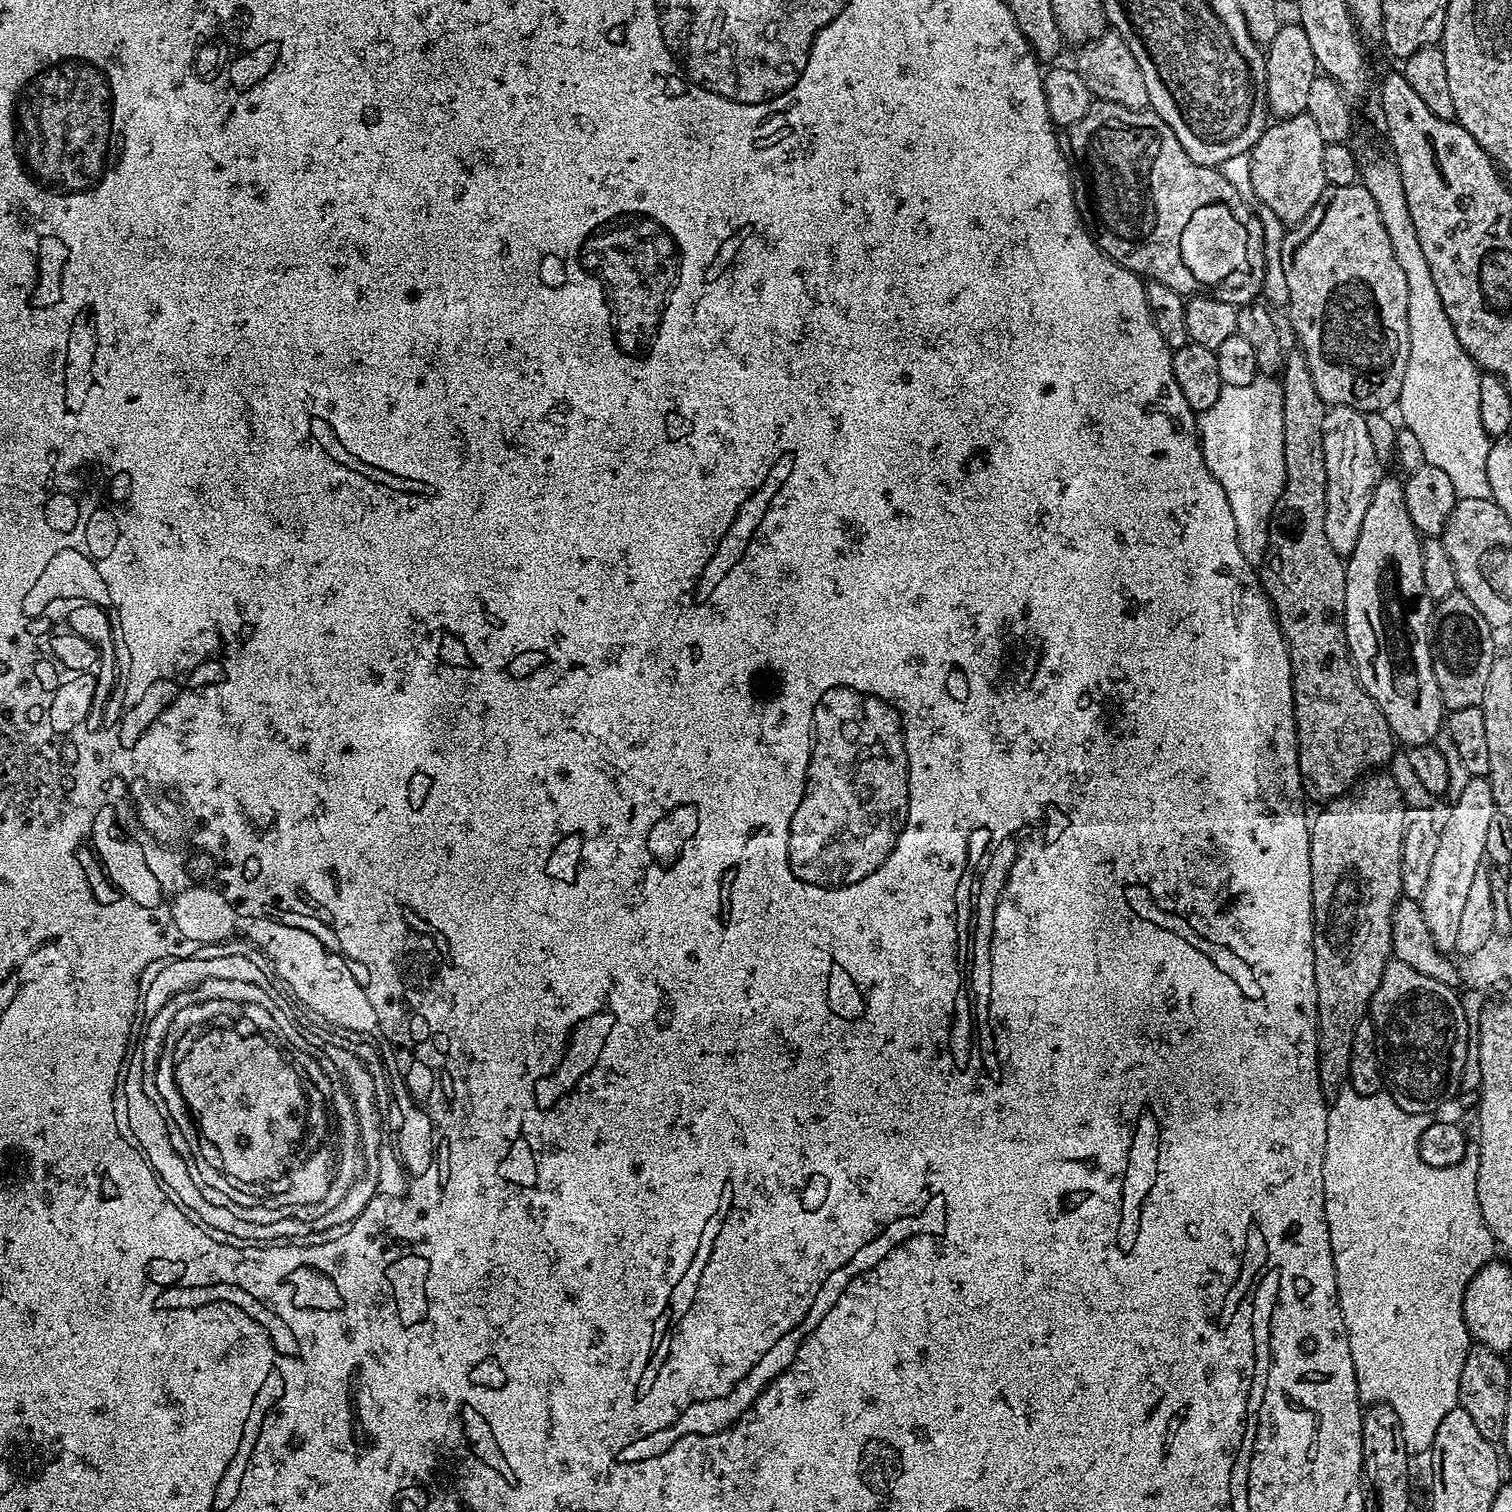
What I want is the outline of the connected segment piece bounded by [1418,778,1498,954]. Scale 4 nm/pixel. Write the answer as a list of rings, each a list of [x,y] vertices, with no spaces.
[[[1469,779],[1468,785],[1459,789],[1455,796],[1456,801],[1453,802],[1448,817],[1445,820],[1443,817],[1442,823],[1439,825],[1438,851],[1434,853],[1434,862],[1430,866],[1430,878],[1426,878],[1426,890],[1418,901],[1426,927],[1430,930],[1430,938],[1434,938],[1434,946],[1438,946],[1438,950],[1445,954],[1456,952],[1455,942],[1457,941],[1458,926],[1461,923],[1462,909],[1465,907],[1466,898],[1469,897],[1474,874],[1477,874],[1485,863],[1486,834],[1490,830],[1493,816],[1498,812],[1487,779]]]

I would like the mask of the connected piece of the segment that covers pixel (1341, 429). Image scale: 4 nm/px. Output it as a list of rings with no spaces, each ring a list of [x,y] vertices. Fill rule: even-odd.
[[[1337,404],[1325,411],[1322,422],[1322,454],[1326,466],[1326,542],[1341,558],[1347,558],[1354,546],[1358,546],[1362,518],[1366,518],[1366,506],[1370,506],[1378,479],[1378,463],[1373,443],[1366,434],[1364,415],[1357,408]]]

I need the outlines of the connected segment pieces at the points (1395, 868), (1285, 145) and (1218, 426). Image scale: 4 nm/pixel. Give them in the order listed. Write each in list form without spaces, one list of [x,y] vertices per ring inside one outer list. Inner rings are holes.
[[[1376,770],[1356,781],[1347,793],[1336,800],[1329,800],[1317,816],[1310,820],[1310,882],[1312,883],[1312,921],[1314,922],[1314,978],[1318,1006],[1316,1007],[1316,1049],[1318,1050],[1318,1078],[1320,1089],[1325,1097],[1331,1098],[1340,1093],[1348,1079],[1350,1066],[1351,1042],[1354,1041],[1354,1030],[1358,1022],[1367,1017],[1374,998],[1374,990],[1378,990],[1378,982],[1382,982],[1382,974],[1386,970],[1392,955],[1392,911],[1402,899],[1402,846],[1404,845],[1404,810],[1406,801],[1392,776],[1387,776],[1384,770]]]
[[[1303,112],[1269,123],[1252,147],[1250,182],[1254,184],[1254,197],[1259,203],[1270,206],[1286,226],[1295,226],[1306,219],[1321,196],[1325,195],[1328,179],[1326,170],[1322,170],[1324,145],[1314,118]]]
[[[1260,374],[1248,386],[1224,385],[1214,401],[1214,406],[1210,406],[1210,410],[1199,413],[1198,416],[1198,435],[1204,461],[1210,474],[1214,474],[1218,486],[1226,490],[1226,502],[1230,502],[1230,510],[1234,514],[1240,549],[1246,562],[1254,566],[1264,562],[1264,555],[1268,549],[1268,523],[1272,520],[1272,511],[1286,482],[1283,409],[1284,389],[1280,387],[1279,379]]]

